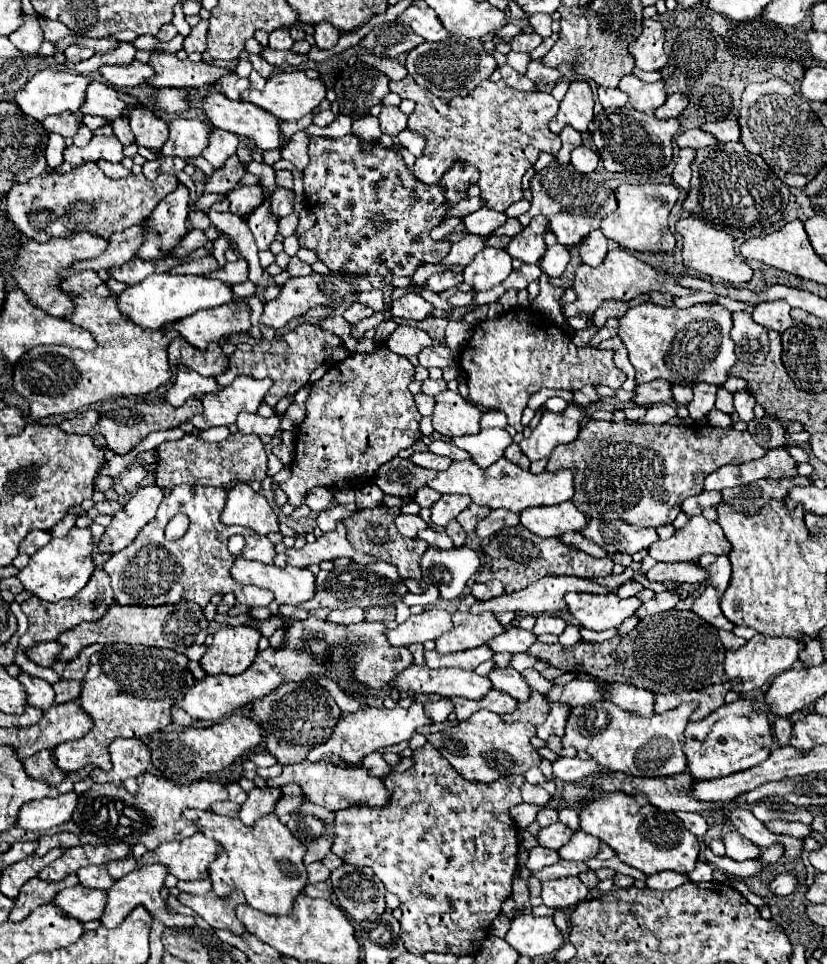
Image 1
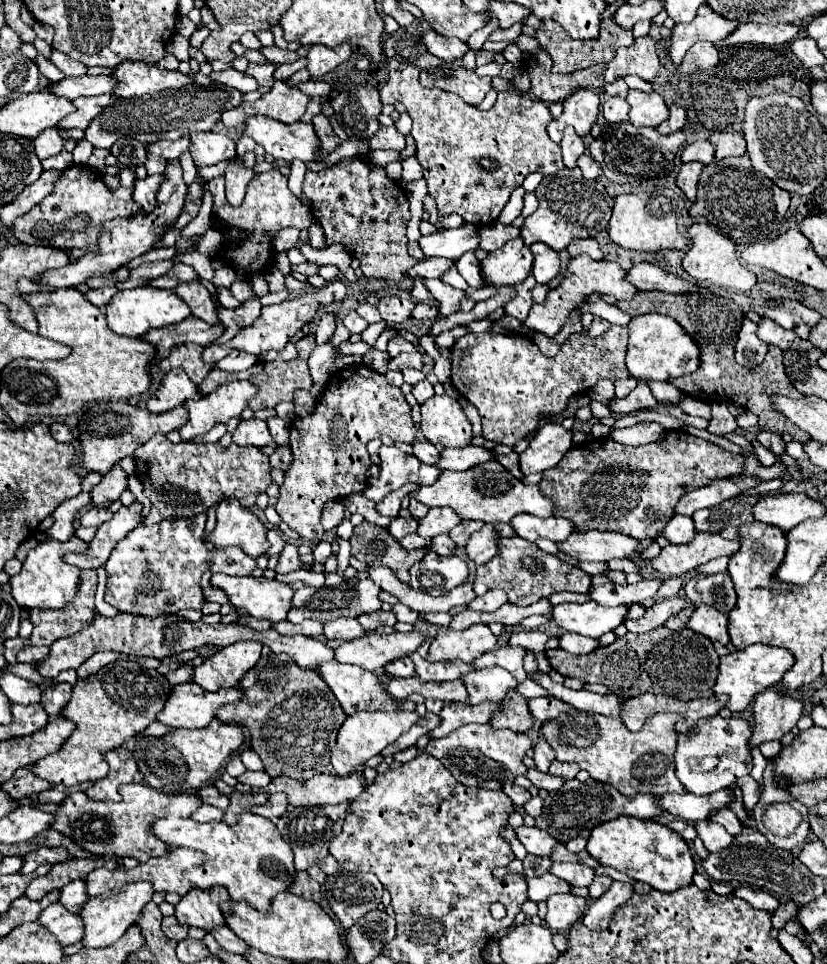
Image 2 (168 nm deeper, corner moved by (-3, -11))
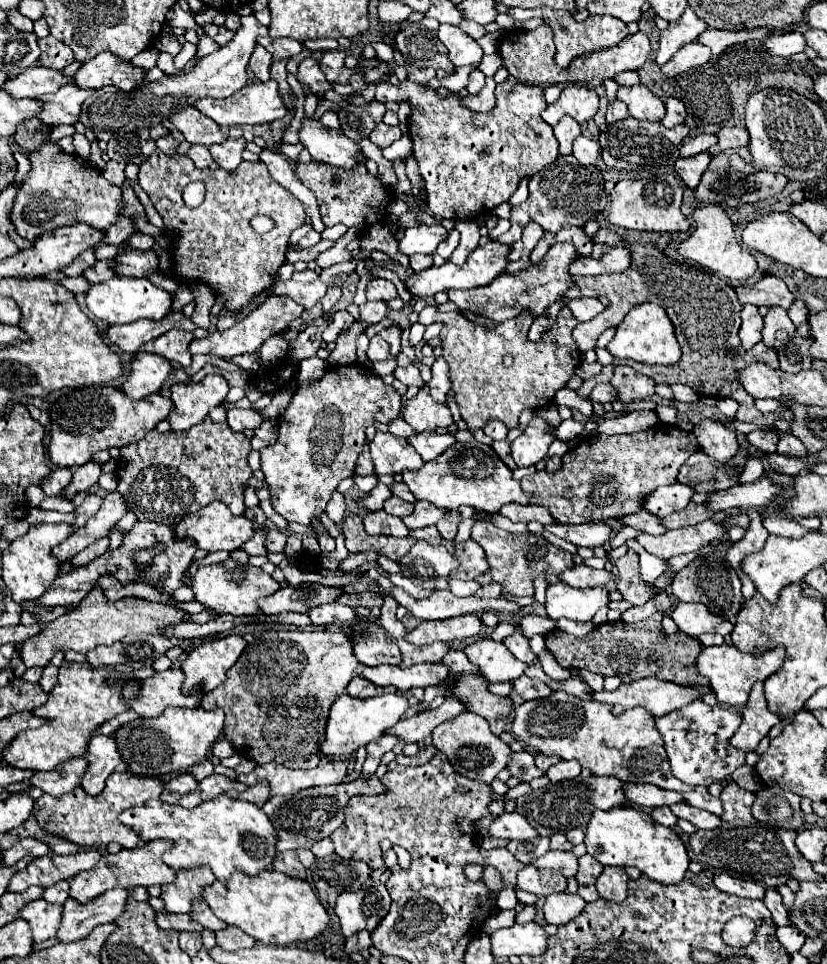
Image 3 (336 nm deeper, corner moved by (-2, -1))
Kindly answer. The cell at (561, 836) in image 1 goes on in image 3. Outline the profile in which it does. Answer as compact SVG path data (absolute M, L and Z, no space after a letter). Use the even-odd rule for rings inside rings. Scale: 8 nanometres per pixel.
M503 813L503 815L495 817L493 823L489 825L489 835L501 837L501 839L527 841L531 837L537 837L539 833L519 813Z

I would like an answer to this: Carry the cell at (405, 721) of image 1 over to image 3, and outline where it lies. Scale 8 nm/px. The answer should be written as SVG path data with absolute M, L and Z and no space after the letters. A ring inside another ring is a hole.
M341 693L339 697L333 699L329 715L327 715L327 729L325 729L325 741L321 745L321 751L327 757L333 755L353 755L359 747L375 741L381 737L381 733L389 727L393 727L403 713L409 709L407 699L397 695L397 693L387 693L387 695L377 695L371 699L357 699L347 693Z

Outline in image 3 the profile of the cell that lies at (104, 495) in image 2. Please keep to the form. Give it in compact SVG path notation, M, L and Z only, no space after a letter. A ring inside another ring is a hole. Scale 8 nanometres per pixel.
M89 461L87 465L75 467L71 471L73 471L73 479L71 479L71 483L67 487L61 489L61 493L59 493L61 499L71 499L79 491L89 491L97 483L97 479L101 475L101 465Z

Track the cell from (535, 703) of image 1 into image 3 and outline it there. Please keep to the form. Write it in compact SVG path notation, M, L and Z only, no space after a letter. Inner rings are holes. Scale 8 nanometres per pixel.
M459 673L459 677L453 677L449 689L451 697L463 701L469 711L485 717L495 735L503 733L505 723L509 721L509 713L513 711L513 703L509 697L489 693L483 677L479 675L467 677L467 673Z

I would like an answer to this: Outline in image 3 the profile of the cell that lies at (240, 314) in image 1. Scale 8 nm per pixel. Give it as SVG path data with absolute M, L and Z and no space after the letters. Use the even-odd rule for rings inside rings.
M171 313L163 321L135 321L131 325L113 325L105 331L105 337L117 345L125 353L137 353L143 343L157 339L169 329L185 327L187 331L195 331L195 325L191 319L185 321L183 313ZM187 323L187 325L185 325Z

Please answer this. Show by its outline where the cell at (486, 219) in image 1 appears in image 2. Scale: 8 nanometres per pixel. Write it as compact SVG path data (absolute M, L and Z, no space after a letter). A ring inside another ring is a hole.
M464 223L456 229L440 229L428 237L420 237L420 249L426 257L458 259L466 251L480 247L480 233L472 223Z

